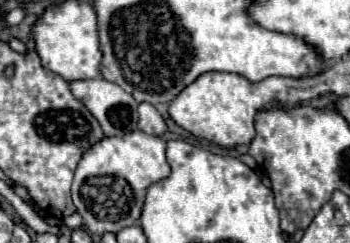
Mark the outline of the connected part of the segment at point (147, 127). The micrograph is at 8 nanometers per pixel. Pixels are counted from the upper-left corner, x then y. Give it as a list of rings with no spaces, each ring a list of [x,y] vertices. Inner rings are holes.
[[[141,103],[139,105],[139,129],[147,135],[163,135],[167,133],[167,123],[151,103]]]

